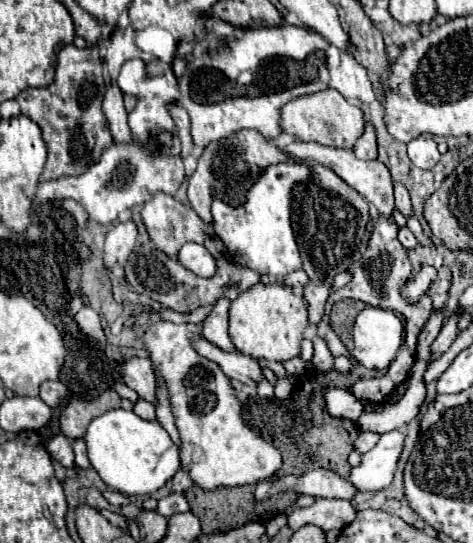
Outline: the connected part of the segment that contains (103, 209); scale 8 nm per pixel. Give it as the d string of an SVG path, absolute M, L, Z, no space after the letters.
M114 143L108 151L104 151L102 159L94 163L86 173L78 177L62 177L56 181L40 181L36 201L42 203L68 197L78 201L92 221L100 225L110 225L124 209L144 203L144 199L148 199L152 191L174 195L184 177L184 165L180 157L144 151L144 147L136 147L136 143L132 143L132 147L116 147Z

